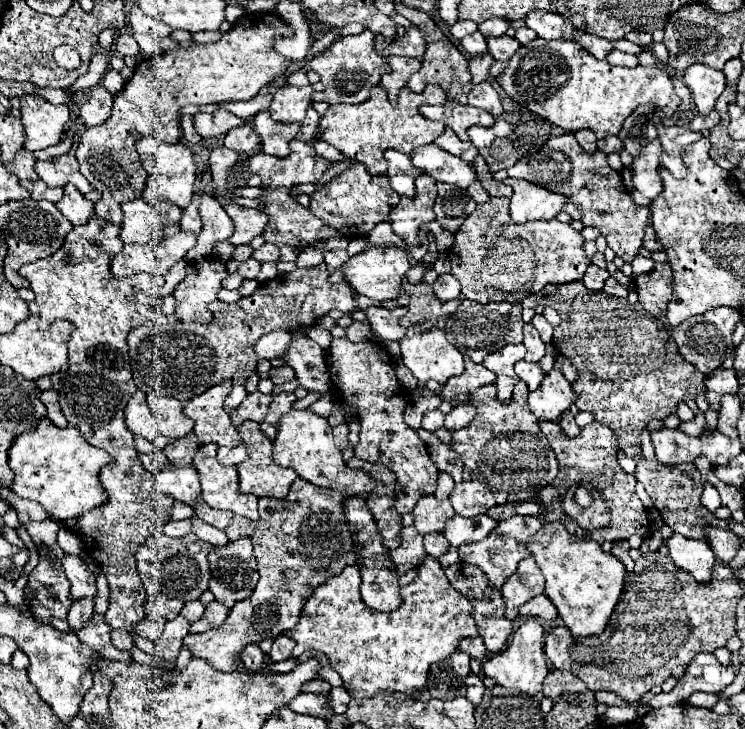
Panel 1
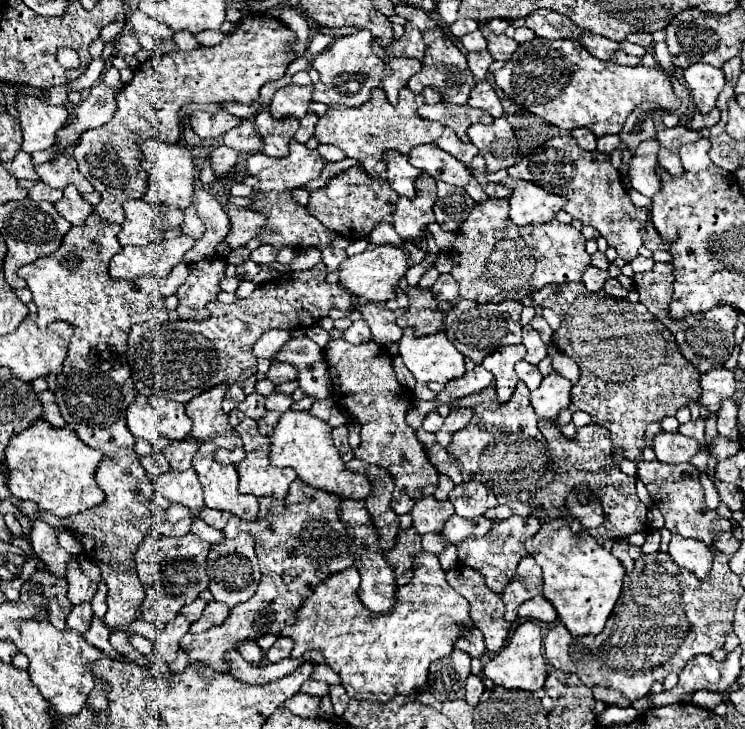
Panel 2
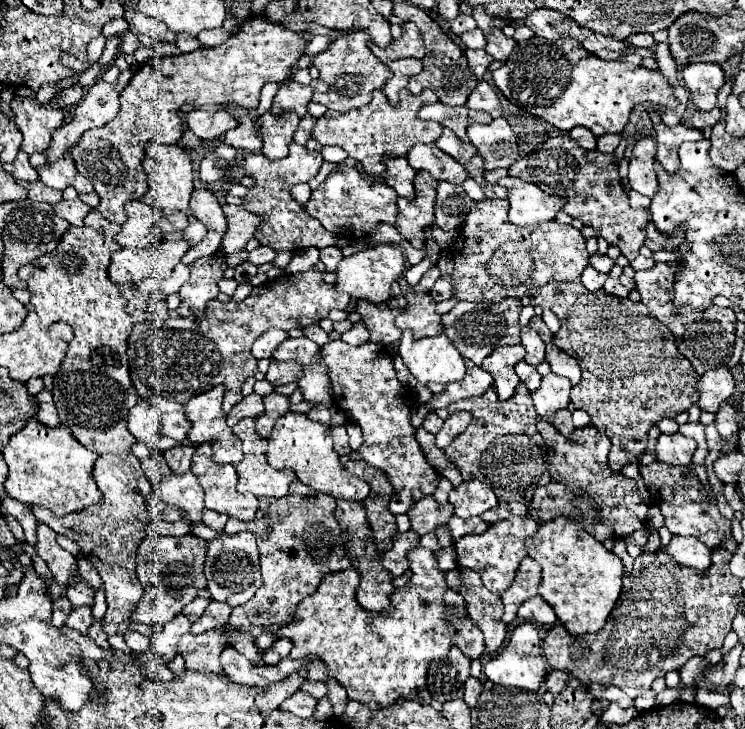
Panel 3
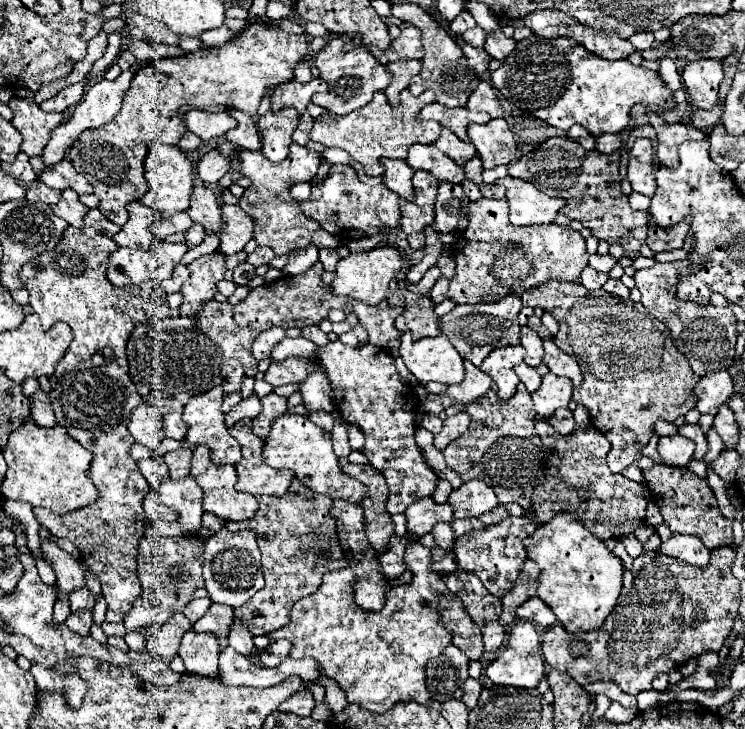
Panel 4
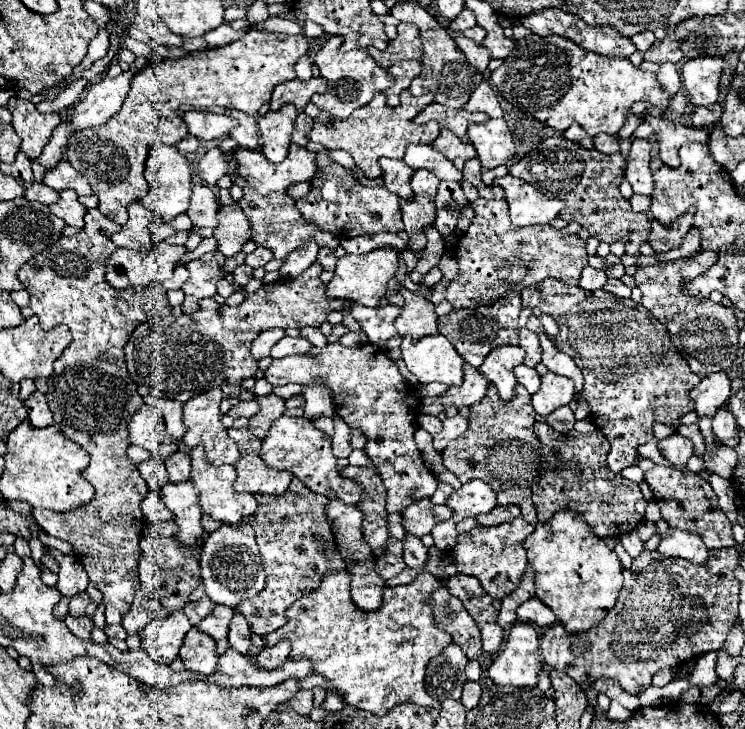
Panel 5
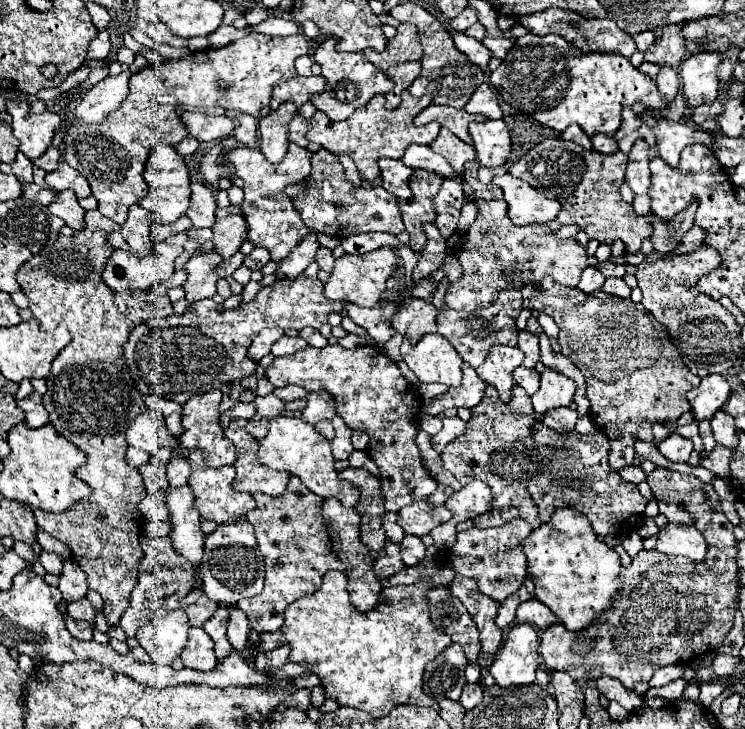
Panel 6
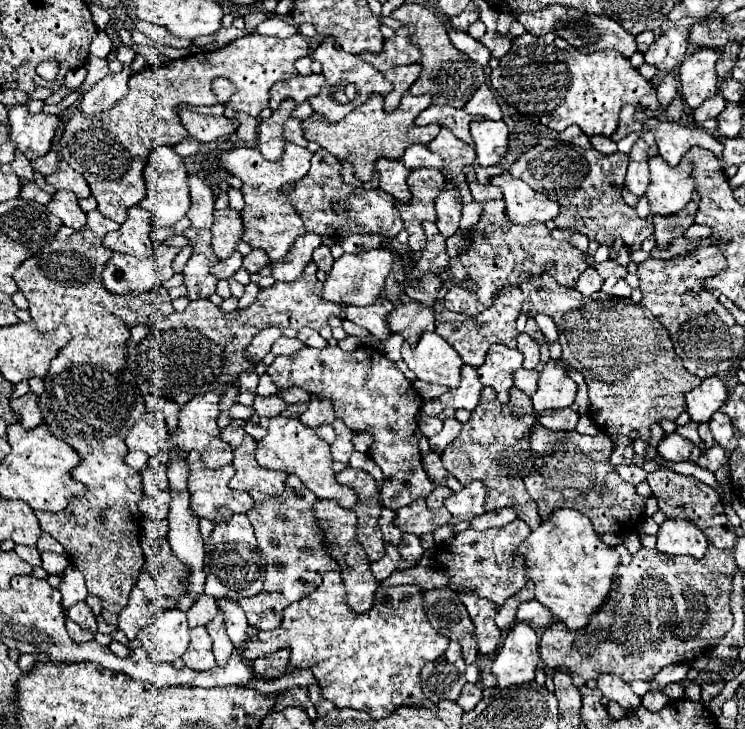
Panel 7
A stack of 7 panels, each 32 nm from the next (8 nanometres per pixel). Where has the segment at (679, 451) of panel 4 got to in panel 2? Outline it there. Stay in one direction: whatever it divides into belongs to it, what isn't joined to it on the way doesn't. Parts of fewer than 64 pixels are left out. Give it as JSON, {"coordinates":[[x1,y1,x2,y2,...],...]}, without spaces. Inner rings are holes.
{"coordinates":[[660,432,654,438,654,452,656,458,664,464,682,464,690,462,692,456,698,452,700,444,694,438,686,438,680,432]]}

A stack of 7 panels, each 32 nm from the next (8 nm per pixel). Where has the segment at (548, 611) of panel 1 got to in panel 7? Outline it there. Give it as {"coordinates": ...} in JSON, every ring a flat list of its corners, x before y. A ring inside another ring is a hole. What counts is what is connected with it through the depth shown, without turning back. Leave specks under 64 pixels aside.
{"coordinates":[[530,600,530,602,524,602,524,604,518,606,516,622,524,622,524,624,528,624,532,628,546,628,548,624,554,622,554,616,540,602]]}

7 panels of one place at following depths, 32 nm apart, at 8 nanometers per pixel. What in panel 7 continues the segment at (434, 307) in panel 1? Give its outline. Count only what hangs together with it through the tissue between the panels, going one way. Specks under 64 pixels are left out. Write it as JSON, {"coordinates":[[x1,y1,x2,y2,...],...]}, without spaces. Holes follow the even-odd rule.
{"coordinates":[[406,300,386,316,386,324,392,334,402,334,406,342,414,346,424,332,434,330,434,314,432,308,420,308,420,304]]}

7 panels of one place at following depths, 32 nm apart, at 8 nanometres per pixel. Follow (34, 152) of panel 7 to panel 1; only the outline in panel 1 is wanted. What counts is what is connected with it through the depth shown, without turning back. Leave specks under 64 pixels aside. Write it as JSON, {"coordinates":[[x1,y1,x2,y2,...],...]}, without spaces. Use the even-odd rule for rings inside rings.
{"coordinates":[[20,96,20,120,26,132,24,148,42,150,60,142,60,134,66,128,70,114,68,106,52,106,40,96]]}

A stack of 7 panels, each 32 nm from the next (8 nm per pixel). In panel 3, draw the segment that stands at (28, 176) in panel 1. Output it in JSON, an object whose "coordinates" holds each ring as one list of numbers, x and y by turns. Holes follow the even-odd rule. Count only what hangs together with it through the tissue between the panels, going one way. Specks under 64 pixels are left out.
{"coordinates":[[20,152,20,154,16,156,16,160,14,160,12,164,6,164,4,168,6,168,16,180,26,180,26,182,38,180,38,174,36,174,36,170,30,166,26,152]]}

